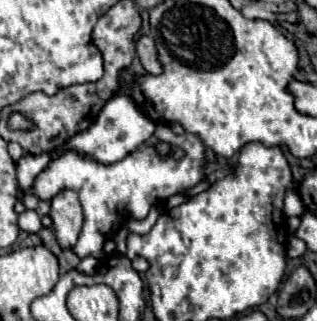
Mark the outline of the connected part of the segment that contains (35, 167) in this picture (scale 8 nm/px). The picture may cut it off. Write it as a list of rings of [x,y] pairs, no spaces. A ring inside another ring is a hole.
[[[47,153],[40,155],[25,154],[17,162],[17,184],[19,192],[27,192],[33,186],[33,178],[43,170],[50,162],[50,156]]]

